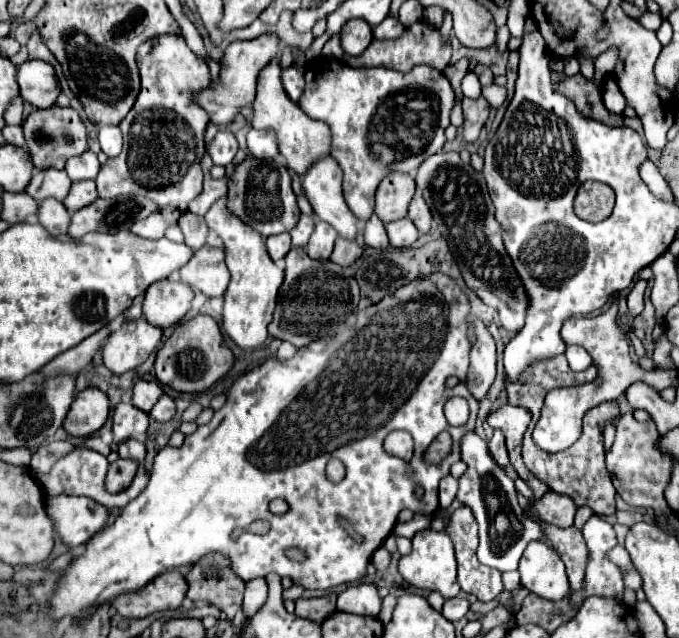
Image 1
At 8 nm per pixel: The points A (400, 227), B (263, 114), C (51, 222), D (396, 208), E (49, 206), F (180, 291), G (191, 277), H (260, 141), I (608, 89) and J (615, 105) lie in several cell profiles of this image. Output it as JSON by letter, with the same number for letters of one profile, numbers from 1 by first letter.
{"A":1,"B":2,"C":3,"D":4,"E":3,"F":5,"G":6,"H":7,"I":8,"J":8}

